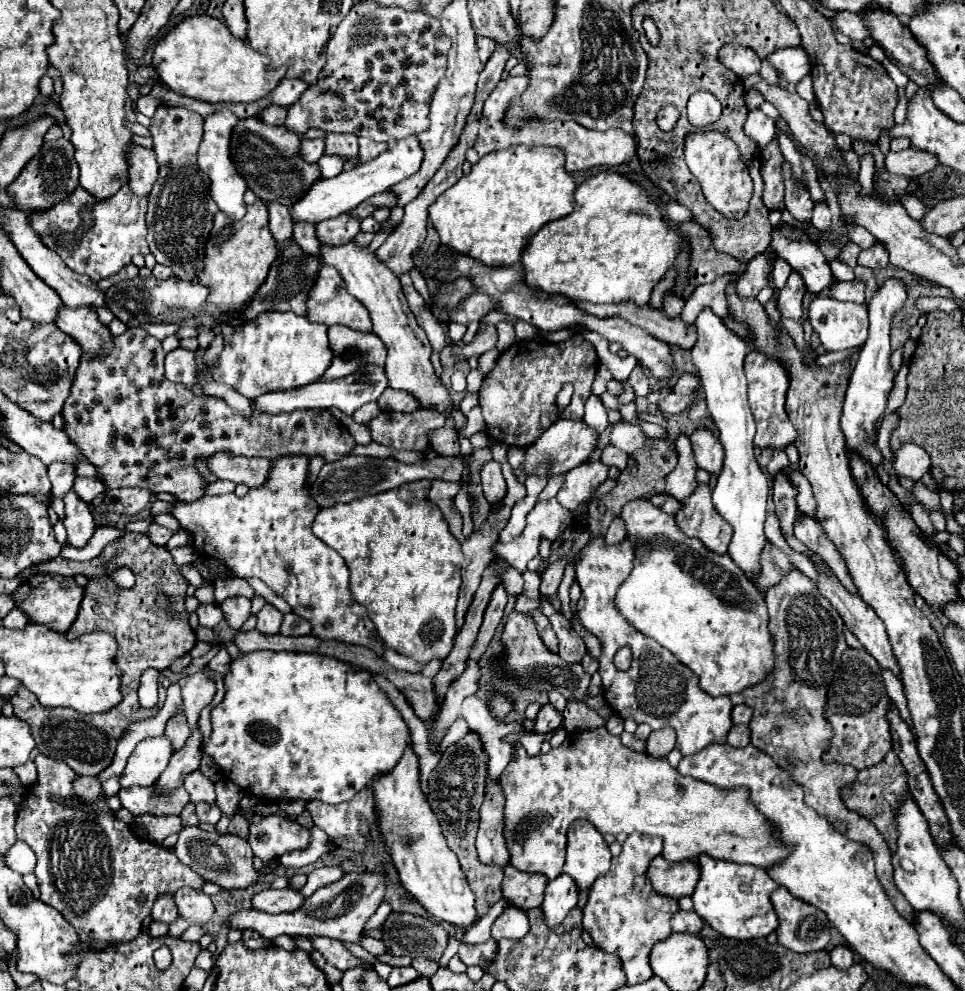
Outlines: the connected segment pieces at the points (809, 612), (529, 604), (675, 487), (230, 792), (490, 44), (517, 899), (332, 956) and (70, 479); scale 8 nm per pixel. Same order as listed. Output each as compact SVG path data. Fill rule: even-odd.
M792 568L788 576L776 584L776 588L766 590L764 596L770 612L768 628L772 634L776 664L760 684L754 684L742 692L744 704L754 710L748 724L752 744L772 756L772 760L776 760L776 764L802 786L804 800L810 808L814 808L820 816L826 816L826 820L840 834L872 850L880 884L884 886L894 908L910 920L914 908L894 886L888 844L870 820L864 820L860 814L844 808L844 800L840 800L840 788L848 788L848 784L856 780L858 770L836 762L824 762L822 758L834 736L832 726L828 726L824 716L828 686L832 684L842 652L848 650L844 640L844 622L832 604L818 592L818 588L808 582L806 574L796 568Z
M519 595L514 605L514 609L518 612L530 612L535 609L540 610L540 597L531 599L524 595Z
M678 434L676 450L678 450L678 466L666 476L666 494L674 496L676 500L684 500L698 486L694 476L696 462L694 462L690 440L686 434Z
M220 780L220 782L216 782L216 796L218 796L216 804L222 808L222 818L216 824L216 828L218 828L218 834L224 834L228 824L230 824L230 820L232 820L232 816L238 810L242 790L240 790L240 786L236 786L230 780Z
M478 36L478 40L476 40L476 44L478 44L478 54L480 54L480 60L482 62L486 62L490 56L492 56L492 52L494 52L494 48L496 48L496 44L494 44L494 40L490 40L490 38L482 38L482 36Z
M506 866L504 880L502 880L502 894L516 908L532 910L542 904L546 884L548 884L546 876L520 872L514 866Z
M312 936L312 946L314 950L318 950L320 954L324 954L324 958L336 966L338 970L350 970L354 966L360 966L360 968L374 968L372 964L352 956L338 940L328 940L328 938L318 938L318 936Z
M54 462L48 466L48 476L52 482L52 496L62 498L64 492L68 492L74 484L76 472L72 468L72 464L64 464L64 462Z

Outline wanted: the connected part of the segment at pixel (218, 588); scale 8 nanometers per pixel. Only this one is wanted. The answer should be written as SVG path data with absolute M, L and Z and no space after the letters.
M238 577L216 578L214 588L214 598L217 603L222 603L226 598L233 596L244 596L250 600L255 596L255 591L248 582Z

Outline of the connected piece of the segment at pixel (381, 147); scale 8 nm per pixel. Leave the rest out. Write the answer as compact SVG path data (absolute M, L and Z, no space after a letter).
M360 138L360 162L374 160L378 154L386 152L386 144L378 144L374 140L364 140Z

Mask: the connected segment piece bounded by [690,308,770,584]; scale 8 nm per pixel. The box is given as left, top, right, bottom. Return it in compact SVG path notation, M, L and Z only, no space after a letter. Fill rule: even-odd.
M704 308L696 322L698 340L692 346L692 364L696 366L704 394L708 412L718 428L718 438L724 446L724 466L718 474L716 488L712 490L712 504L716 512L732 526L734 534L728 546L728 556L736 562L736 566L756 584L756 572L760 572L760 556L766 544L764 536L764 520L766 520L766 502L770 494L768 478L754 458L754 416L748 408L746 398L746 376L744 376L744 356L748 354L748 344L736 336L720 316L716 316L710 308Z

